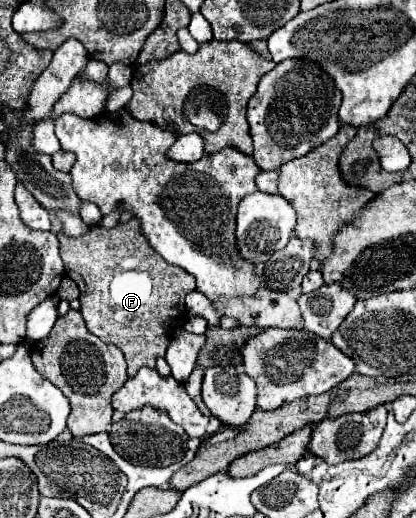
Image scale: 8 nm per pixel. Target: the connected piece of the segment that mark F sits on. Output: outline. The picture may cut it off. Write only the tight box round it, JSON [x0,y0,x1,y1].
[57,218,195,376]

